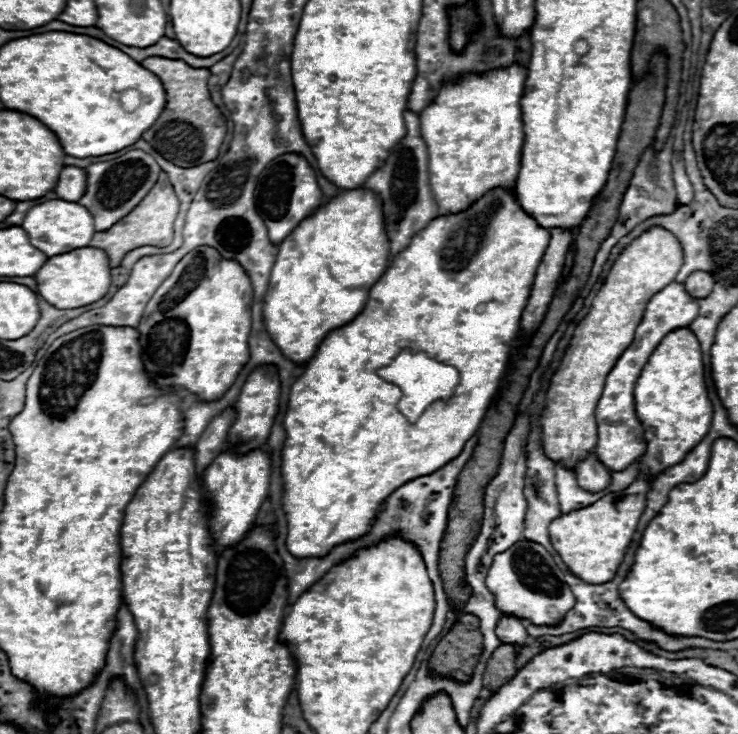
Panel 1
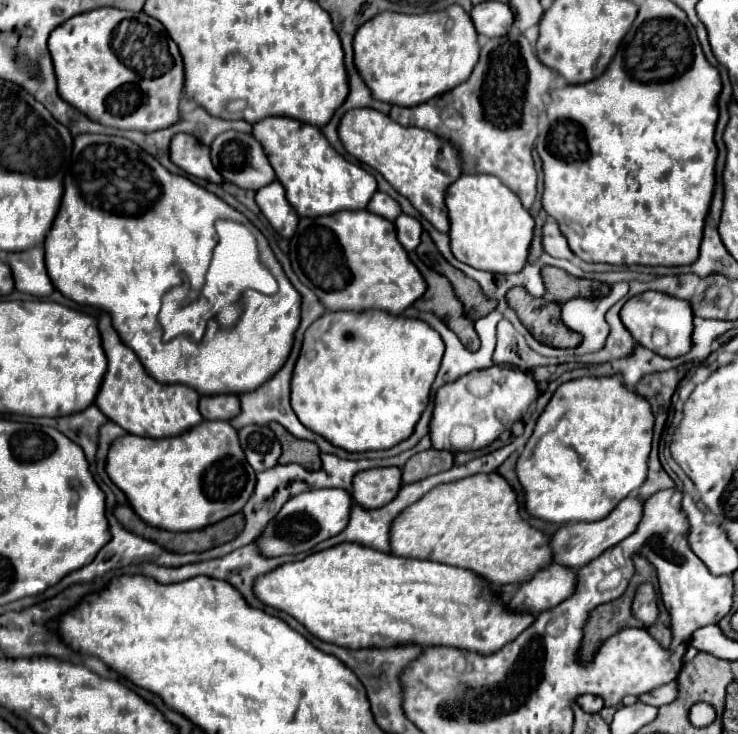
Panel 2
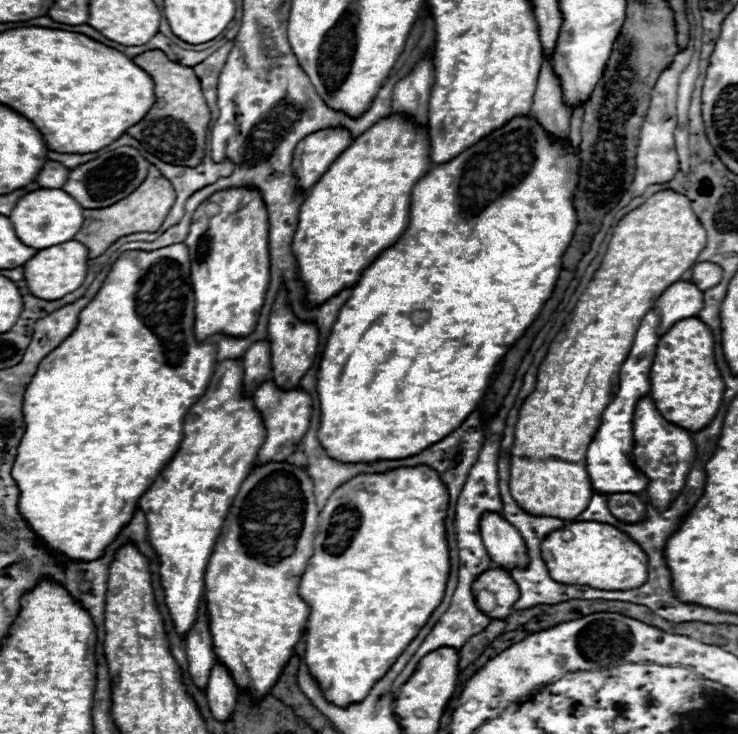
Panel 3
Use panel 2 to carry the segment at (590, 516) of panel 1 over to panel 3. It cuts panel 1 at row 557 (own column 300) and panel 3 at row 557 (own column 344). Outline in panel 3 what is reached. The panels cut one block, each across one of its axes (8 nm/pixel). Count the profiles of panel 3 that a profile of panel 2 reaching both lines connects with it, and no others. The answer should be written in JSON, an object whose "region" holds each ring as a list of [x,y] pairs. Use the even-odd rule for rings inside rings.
{"region":[[[570,522],[542,542],[542,558],[554,580],[596,590],[630,590],[648,580],[648,556],[624,532],[602,522]]]}

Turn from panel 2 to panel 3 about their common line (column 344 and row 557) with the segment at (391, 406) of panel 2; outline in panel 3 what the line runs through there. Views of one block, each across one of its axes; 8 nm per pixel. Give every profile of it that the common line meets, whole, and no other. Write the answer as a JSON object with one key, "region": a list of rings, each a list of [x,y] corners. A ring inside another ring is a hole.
{"region":[[[404,466],[404,468],[396,468],[396,470],[386,470],[386,472],[382,472],[382,474],[358,474],[358,476],[354,476],[352,480],[340,484],[340,486],[330,494],[330,498],[326,500],[326,506],[320,510],[320,516],[318,516],[318,530],[320,530],[320,536],[316,534],[316,538],[314,538],[314,556],[310,558],[310,564],[306,564],[306,572],[304,572],[302,578],[300,578],[300,588],[298,588],[298,592],[300,592],[300,596],[310,604],[310,616],[308,616],[308,624],[306,624],[306,656],[304,656],[304,662],[306,662],[306,666],[310,668],[312,676],[322,684],[322,694],[324,694],[328,700],[334,700],[334,704],[354,704],[354,702],[358,702],[358,700],[364,700],[364,698],[368,696],[370,688],[374,686],[374,682],[378,682],[378,680],[388,672],[390,664],[394,664],[394,660],[406,650],[406,646],[416,638],[416,634],[418,634],[420,628],[426,624],[426,620],[430,618],[430,614],[432,614],[432,612],[438,608],[438,604],[442,602],[442,598],[444,598],[444,588],[446,588],[446,582],[448,582],[448,576],[450,576],[450,550],[448,550],[446,526],[444,526],[444,518],[446,518],[446,510],[448,510],[448,500],[450,500],[450,498],[448,498],[446,484],[440,480],[440,476],[438,476],[438,472],[436,472],[434,468],[430,468],[430,466]]]}

